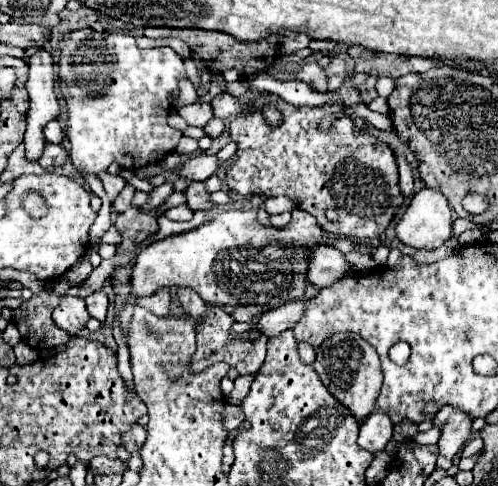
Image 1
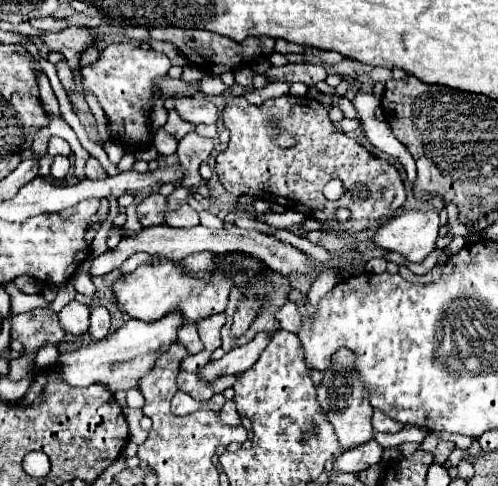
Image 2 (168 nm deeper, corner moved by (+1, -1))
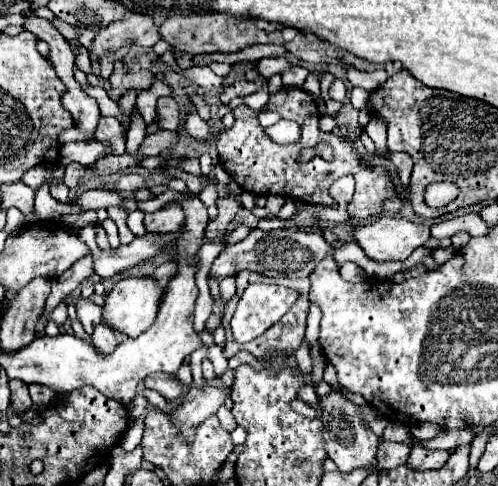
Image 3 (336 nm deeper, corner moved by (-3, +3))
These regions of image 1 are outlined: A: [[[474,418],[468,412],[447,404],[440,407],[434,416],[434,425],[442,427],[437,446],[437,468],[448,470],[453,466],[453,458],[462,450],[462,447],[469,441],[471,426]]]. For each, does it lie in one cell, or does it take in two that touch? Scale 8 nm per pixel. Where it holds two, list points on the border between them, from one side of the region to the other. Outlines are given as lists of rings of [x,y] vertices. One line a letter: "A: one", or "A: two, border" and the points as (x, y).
A: one

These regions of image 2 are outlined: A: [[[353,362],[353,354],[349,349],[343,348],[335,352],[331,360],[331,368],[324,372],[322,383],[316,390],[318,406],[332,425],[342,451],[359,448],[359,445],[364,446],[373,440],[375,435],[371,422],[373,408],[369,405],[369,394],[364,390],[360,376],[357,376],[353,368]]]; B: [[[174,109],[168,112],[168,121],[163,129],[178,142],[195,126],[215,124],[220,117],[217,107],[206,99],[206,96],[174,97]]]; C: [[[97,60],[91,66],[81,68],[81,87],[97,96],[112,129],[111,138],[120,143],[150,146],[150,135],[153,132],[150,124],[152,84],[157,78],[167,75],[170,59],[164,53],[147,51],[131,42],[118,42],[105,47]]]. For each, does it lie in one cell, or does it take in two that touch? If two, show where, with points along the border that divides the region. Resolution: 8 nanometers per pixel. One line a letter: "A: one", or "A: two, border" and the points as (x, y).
A: one
B: two, border (172, 110), (183, 120), (195, 125)
C: one

